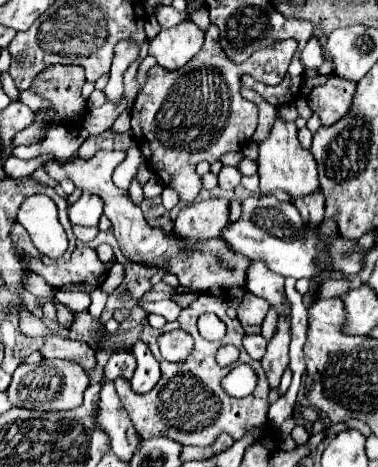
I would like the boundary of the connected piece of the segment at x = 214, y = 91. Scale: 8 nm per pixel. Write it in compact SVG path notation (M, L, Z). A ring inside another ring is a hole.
M210 26L206 30L202 50L184 68L166 72L162 66L156 64L146 74L146 84L138 94L130 112L132 134L142 156L146 156L146 162L152 166L162 184L178 190L180 200L184 202L194 202L198 192L202 190L202 180L196 174L196 164L202 160L212 164L230 150L242 150L256 130L258 108L240 96L240 76L242 76L240 66L228 60L224 50L220 48L216 26Z

